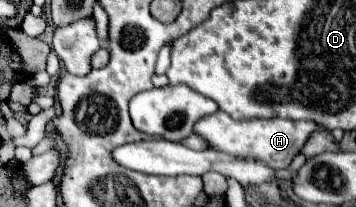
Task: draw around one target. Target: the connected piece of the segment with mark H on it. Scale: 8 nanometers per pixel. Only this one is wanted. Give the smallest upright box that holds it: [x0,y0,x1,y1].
[195,112,327,168]

